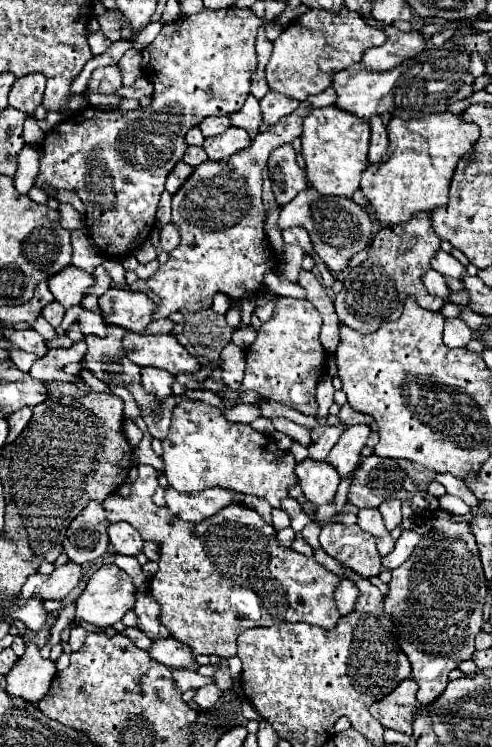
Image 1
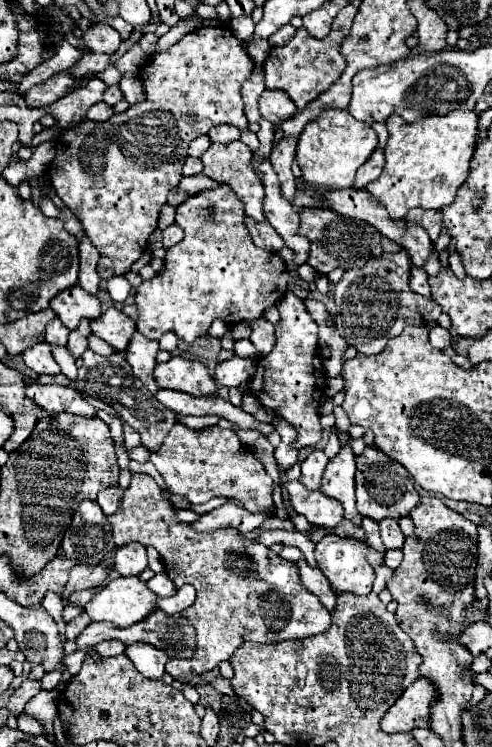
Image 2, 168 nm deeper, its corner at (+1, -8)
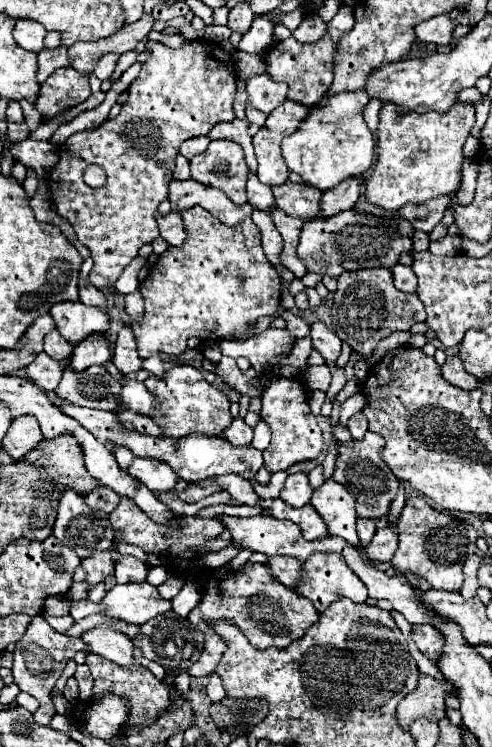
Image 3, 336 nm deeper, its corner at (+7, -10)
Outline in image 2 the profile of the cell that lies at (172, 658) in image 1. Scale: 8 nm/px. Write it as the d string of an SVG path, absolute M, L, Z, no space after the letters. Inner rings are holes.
M135 643L127 645L125 655L131 659L135 669L149 679L161 679L161 675L165 673L167 655L157 647L151 647L147 643Z

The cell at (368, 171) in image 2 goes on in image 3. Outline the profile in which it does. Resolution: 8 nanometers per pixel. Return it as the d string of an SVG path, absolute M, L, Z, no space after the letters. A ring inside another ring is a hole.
M347 177L343 183L339 183L337 187L333 189L327 189L323 193L323 217L331 217L331 215L337 215L341 211L347 211L347 209L353 209L357 199L359 199L359 191L361 191L361 177Z

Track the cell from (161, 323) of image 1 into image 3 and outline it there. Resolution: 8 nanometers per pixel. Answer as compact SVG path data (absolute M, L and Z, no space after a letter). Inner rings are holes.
M123 327L119 331L119 337L115 341L115 349L113 349L113 359L111 361L117 365L117 369L123 375L129 375L129 373L141 369L143 359L137 353L135 335L133 335L133 331L129 327Z

